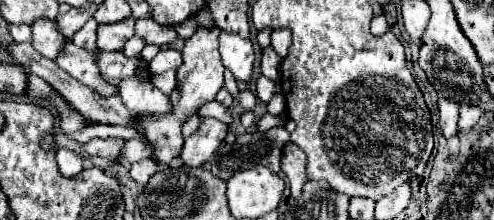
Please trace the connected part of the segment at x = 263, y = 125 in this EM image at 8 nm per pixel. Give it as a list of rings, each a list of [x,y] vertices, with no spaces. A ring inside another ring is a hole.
[[[264,114],[260,120],[258,120],[258,124],[256,124],[256,132],[260,132],[260,134],[264,134],[264,132],[268,132],[272,126],[284,126],[284,118],[280,118],[280,116],[272,116],[272,114]]]

